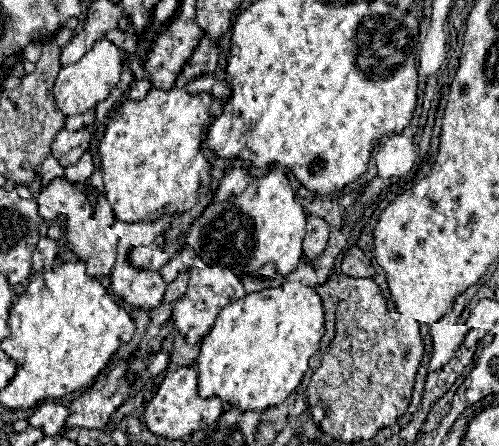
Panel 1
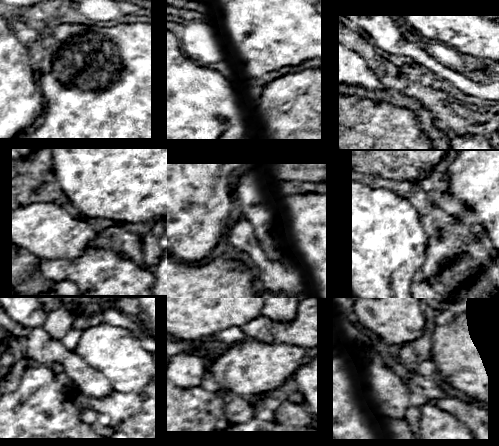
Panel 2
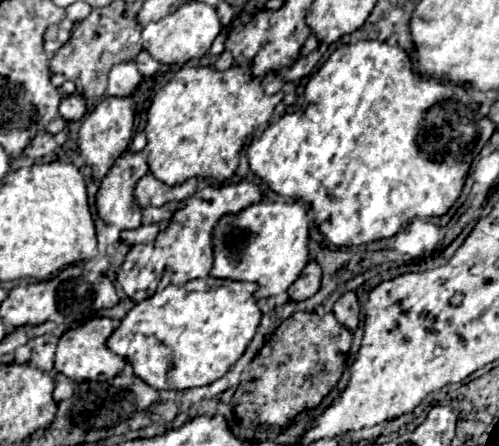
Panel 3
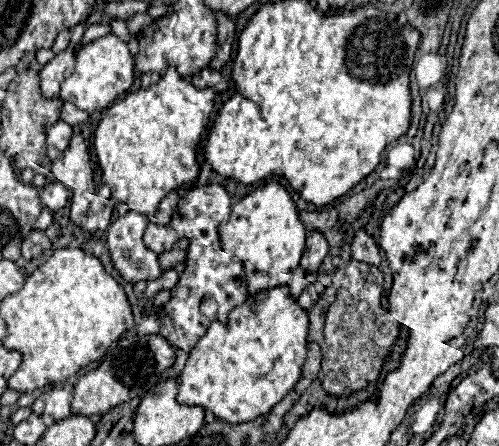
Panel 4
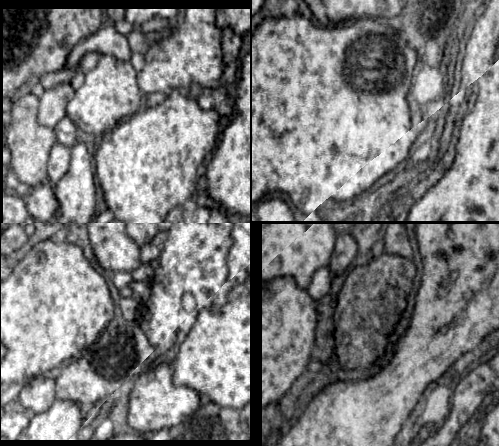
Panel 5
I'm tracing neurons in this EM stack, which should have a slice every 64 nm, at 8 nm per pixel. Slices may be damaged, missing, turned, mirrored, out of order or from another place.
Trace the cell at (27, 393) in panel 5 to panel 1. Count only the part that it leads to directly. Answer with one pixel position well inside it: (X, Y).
(50, 417)

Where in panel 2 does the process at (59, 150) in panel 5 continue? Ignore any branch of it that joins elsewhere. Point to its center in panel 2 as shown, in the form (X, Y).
(187, 370)

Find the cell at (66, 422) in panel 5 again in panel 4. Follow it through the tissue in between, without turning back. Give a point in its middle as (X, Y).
(71, 437)

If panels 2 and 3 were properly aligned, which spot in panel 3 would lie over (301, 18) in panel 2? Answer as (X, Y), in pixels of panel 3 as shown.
(393, 391)

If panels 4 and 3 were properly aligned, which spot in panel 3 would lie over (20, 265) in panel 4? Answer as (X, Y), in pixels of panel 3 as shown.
(17, 153)

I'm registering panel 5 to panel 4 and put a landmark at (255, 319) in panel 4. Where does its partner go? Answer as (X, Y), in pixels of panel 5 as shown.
(267, 305)

